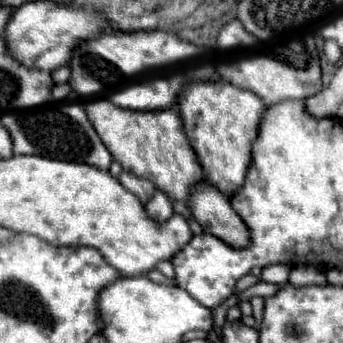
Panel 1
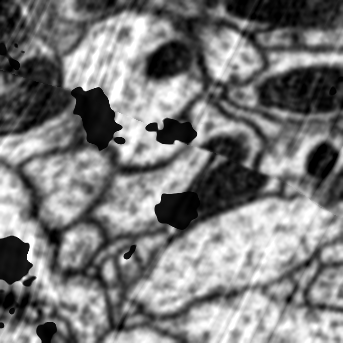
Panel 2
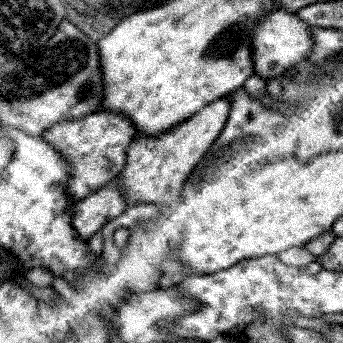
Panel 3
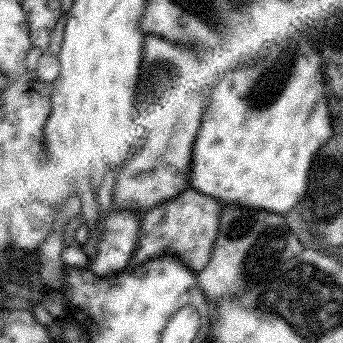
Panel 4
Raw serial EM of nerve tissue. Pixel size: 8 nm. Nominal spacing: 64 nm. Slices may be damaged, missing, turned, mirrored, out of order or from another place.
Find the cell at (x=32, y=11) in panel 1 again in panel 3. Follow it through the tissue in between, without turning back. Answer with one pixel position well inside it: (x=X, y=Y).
(x=282, y=42)

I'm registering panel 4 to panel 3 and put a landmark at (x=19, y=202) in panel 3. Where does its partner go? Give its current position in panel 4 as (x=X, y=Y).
(x=131, y=326)

